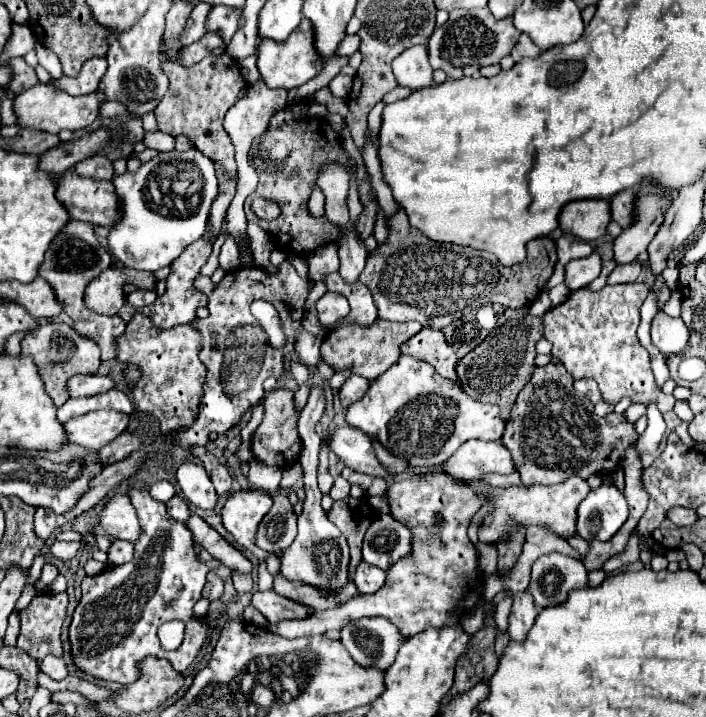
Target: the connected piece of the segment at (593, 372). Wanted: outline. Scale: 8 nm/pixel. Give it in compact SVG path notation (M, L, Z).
M642 282L616 286L606 284L598 292L588 288L574 290L564 304L554 306L544 314L544 336L554 344L552 356L558 358L576 380L596 380L604 402L618 404L622 398L630 398L644 406L656 404L664 414L674 408L676 400L674 396L664 396L664 392L656 386L650 370L650 356L636 338L640 306L646 294L648 286Z

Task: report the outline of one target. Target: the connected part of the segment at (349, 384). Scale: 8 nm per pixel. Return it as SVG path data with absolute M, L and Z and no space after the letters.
M350 376L344 386L340 388L340 400L342 400L342 406L350 406L352 402L360 400L360 396L364 396L370 388L370 380L364 378L364 376Z

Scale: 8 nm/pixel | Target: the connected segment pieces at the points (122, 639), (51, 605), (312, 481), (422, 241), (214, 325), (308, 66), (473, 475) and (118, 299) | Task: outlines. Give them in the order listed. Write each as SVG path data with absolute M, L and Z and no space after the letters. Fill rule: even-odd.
M132 486L128 490L128 496L132 500L132 506L136 508L136 514L140 520L140 532L142 532L142 536L135 543L134 560L126 562L122 566L106 568L104 572L96 574L96 576L86 576L82 580L82 598L74 610L74 618L70 624L70 654L74 658L74 666L80 672L90 674L98 680L116 682L122 686L128 686L140 678L138 664L148 656L166 658L172 662L172 666L178 672L184 672L196 658L196 654L206 638L206 624L192 620L192 608L202 596L208 566L196 558L192 534L188 532L186 524L168 516L166 504L154 500L150 496L150 492L146 490L146 486ZM170 620L182 620L186 624L184 642L174 652L164 650L160 646L158 634L156 634L160 624L170 622Z
M36 594L28 608L20 612L20 636L18 636L18 648L26 650L34 660L42 660L46 654L62 656L62 642L60 642L60 628L66 618L68 608L68 594Z
M314 388L308 396L308 404L304 406L298 418L298 434L302 438L300 464L304 468L304 490L306 490L304 512L298 516L298 536L282 556L282 574L288 580L310 584L326 594L338 594L340 588L344 588L344 584L350 580L348 576L350 550L344 534L328 520L328 514L320 506L322 492L318 488L316 478L318 478L318 452L320 452L322 438L316 434L314 426L322 414L324 414L324 392L320 388Z
M402 208L394 218L390 218L388 228L388 240L384 246L380 246L374 254L370 254L366 268L358 276L362 284L366 284L372 292L374 304L378 308L378 318L382 320L396 320L396 322L408 322L416 320L422 326L430 328L444 328L452 324L456 318L474 312L482 308L484 304L500 304L506 308L524 308L532 304L538 298L538 292L544 288L548 278L552 276L554 264L556 264L556 242L552 238L536 238L526 244L526 260L516 266L500 266L496 256L464 246L454 244L440 244L418 232L408 224L408 218L404 216Z
M282 262L278 266L278 274L274 276L258 266L242 266L234 272L228 272L216 286L208 276L198 274L194 280L194 286L208 296L208 310L210 310L208 318L204 320L194 318L194 324L200 330L204 340L200 360L208 370L204 396L202 396L196 424L192 424L188 432L182 432L182 436L170 436L170 438L162 436L170 444L184 446L184 448L188 444L204 446L208 442L210 432L218 432L218 434L228 432L234 424L238 424L238 420L248 408L262 402L264 398L262 382L268 376L278 376L276 372L282 372L282 378L284 378L288 374L288 368L284 366L286 344L290 344L290 340L294 338L294 332L300 326L300 320L304 316L304 304L310 292L310 280L300 278L294 266L288 262ZM260 298L272 302L280 316L280 322L286 334L286 344L282 348L270 346L270 340L264 328L256 322L256 318L250 312L250 304ZM212 332L216 334L214 342L212 342Z
M302 20L300 26L284 40L284 42L274 42L274 40L264 40L258 50L258 70L268 88L298 88L306 84L310 78L314 78L320 70L324 68L324 60L318 54L314 46L314 30L310 20Z
M468 440L442 464L442 470L458 480L476 480L486 472L514 472L514 460L502 442Z
M112 266L88 284L84 292L86 308L96 314L114 316L126 300L126 294L122 292L124 284L136 284L138 288L154 290L156 280L148 272L132 272L124 266Z

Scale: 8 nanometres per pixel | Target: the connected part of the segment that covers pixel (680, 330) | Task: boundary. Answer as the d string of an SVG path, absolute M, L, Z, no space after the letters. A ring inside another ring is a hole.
M658 310L656 316L652 318L650 332L652 332L654 346L666 358L680 354L688 342L688 328L684 326L682 318L672 318L672 316L664 314L662 310Z

